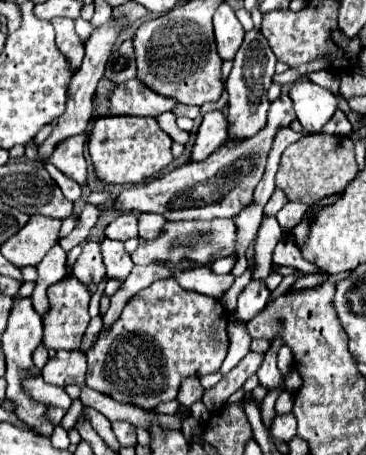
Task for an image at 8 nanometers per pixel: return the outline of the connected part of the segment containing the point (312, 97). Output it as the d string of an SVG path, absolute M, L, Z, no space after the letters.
M301 79L293 83L289 91L297 119L307 131L319 131L337 111L339 97L327 87L319 87L309 79Z

